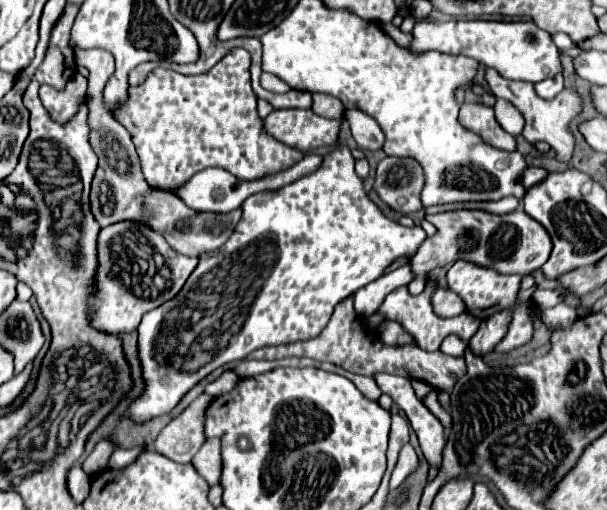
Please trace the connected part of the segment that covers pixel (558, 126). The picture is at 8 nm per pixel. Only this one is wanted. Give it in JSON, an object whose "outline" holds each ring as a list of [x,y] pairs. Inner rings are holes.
{"outline":[[[493,68],[485,70],[485,82],[491,88],[491,92],[497,98],[505,98],[509,100],[525,118],[525,128],[523,128],[523,136],[527,142],[547,142],[553,150],[555,150],[555,158],[559,162],[569,164],[569,160],[573,158],[573,150],[575,150],[575,136],[569,130],[569,124],[573,118],[577,118],[583,112],[583,98],[579,96],[579,92],[575,88],[565,88],[561,90],[561,94],[557,94],[551,100],[543,100],[541,96],[537,96],[535,88],[531,82],[517,82],[517,80],[507,80],[503,76],[499,76]]]}

